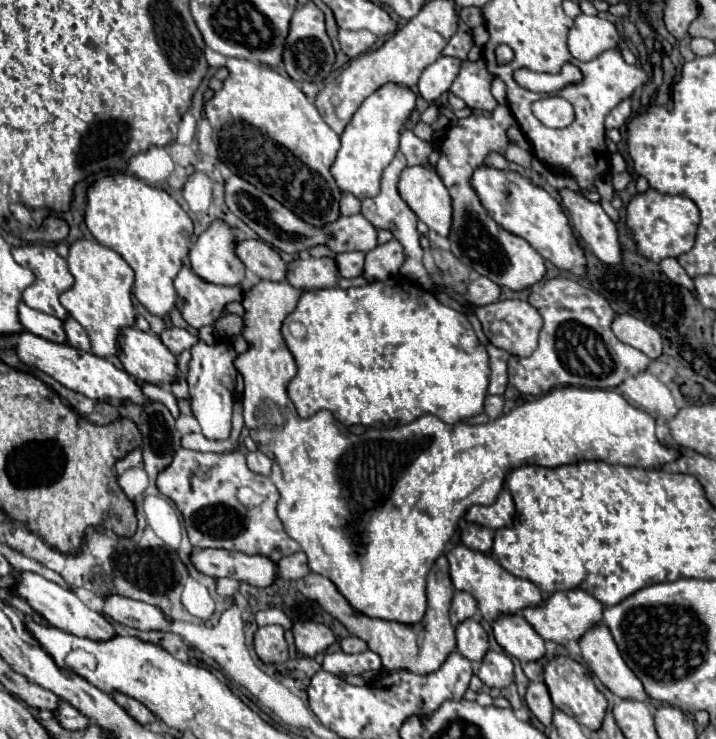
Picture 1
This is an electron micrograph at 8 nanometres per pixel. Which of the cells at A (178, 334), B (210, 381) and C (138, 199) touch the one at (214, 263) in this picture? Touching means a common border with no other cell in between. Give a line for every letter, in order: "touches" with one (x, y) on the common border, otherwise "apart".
A: apart
B: apart
C: touches (188, 250)

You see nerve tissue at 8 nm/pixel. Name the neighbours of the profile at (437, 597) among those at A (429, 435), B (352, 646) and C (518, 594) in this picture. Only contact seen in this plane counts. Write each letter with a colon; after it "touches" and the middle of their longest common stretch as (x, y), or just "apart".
A: touches (357, 608)
B: touches (361, 639)
C: touches (449, 572)

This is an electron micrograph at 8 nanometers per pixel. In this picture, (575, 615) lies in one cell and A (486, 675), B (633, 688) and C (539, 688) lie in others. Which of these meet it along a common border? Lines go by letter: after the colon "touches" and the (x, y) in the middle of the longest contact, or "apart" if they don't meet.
A: apart
B: touches (589, 630)
C: apart

